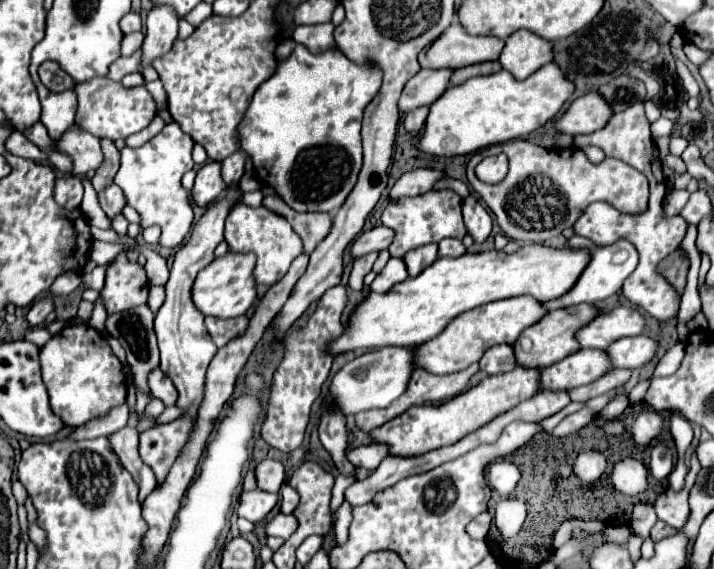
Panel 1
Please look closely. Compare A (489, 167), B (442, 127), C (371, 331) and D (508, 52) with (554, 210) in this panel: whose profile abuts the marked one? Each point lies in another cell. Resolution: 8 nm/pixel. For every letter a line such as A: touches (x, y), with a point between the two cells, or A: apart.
A: touches (503, 177)
B: touches (499, 143)
C: touches (532, 241)
D: apart

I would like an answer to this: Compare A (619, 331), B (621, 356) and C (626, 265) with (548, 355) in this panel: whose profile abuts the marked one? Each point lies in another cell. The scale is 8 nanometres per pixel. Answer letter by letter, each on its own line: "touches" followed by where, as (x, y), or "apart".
A: touches (584, 326)
B: apart
C: touches (573, 305)

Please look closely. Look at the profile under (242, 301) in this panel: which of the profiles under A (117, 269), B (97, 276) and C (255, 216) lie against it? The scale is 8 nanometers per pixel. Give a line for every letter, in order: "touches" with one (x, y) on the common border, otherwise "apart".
A: apart
B: apart
C: touches (255, 261)

